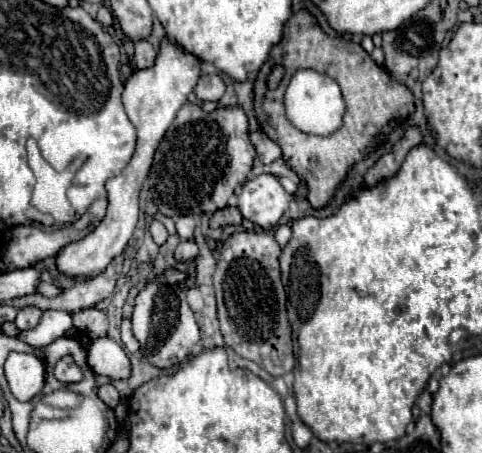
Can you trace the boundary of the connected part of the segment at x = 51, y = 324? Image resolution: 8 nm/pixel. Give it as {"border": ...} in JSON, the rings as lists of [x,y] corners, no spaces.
{"border":[[[47,310],[41,316],[41,322],[35,328],[29,330],[21,330],[17,334],[17,338],[21,338],[23,342],[31,344],[31,346],[45,346],[51,344],[57,336],[63,336],[67,330],[73,328],[71,322],[71,314],[69,312],[57,312],[57,310]]]}

